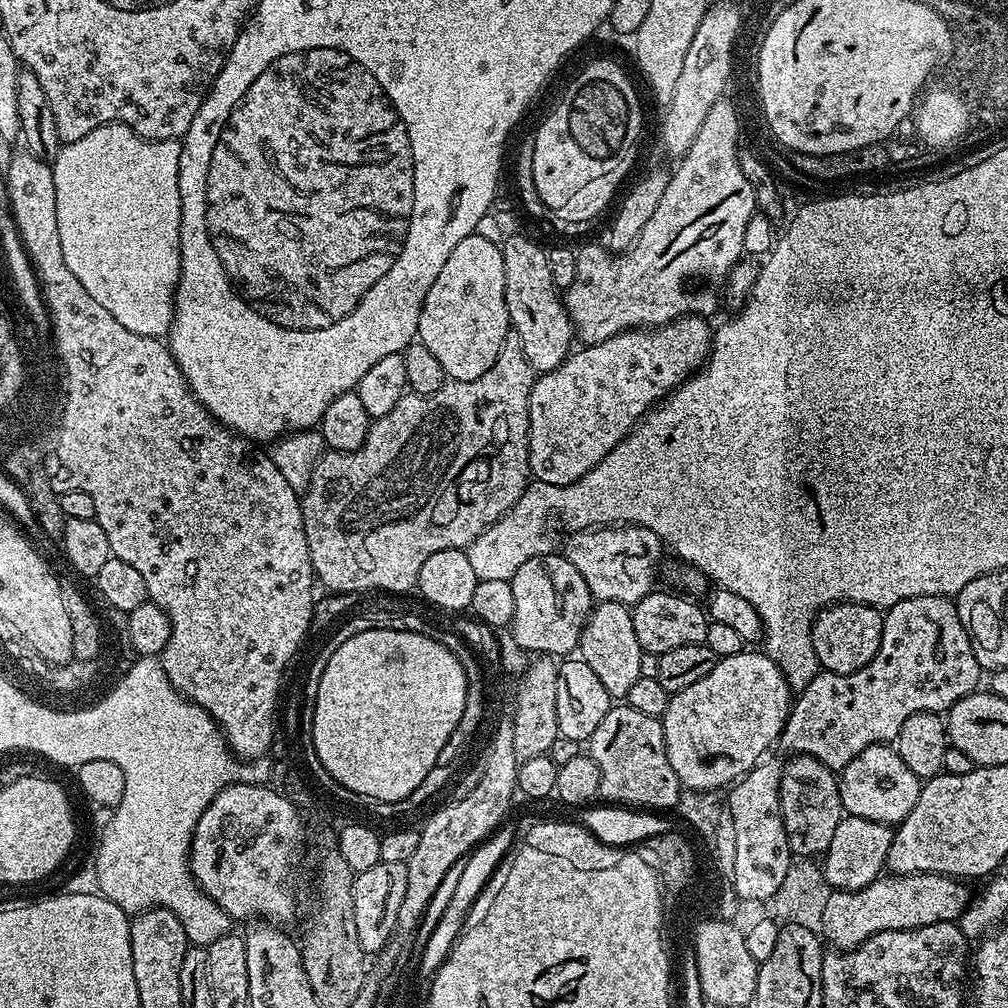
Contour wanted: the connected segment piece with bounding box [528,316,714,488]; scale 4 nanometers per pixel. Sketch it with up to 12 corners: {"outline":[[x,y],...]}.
{"outline":[[703,316],[537,375],[528,470],[586,474],[704,366]]}

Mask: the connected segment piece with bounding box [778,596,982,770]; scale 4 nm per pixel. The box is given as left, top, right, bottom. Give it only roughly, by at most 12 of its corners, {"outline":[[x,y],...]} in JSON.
{"outline":[[946,596],[884,612],[862,670],[821,670],[778,748],[842,769],[981,687]]}

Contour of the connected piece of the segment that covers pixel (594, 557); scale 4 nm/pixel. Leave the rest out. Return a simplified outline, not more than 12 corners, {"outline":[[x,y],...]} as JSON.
{"outline":[[635,524],[567,537],[590,594],[629,606],[653,591],[662,541]]}

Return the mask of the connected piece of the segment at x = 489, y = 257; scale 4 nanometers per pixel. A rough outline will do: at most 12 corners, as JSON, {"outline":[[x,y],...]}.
{"outline":[[462,238],[418,340],[452,382],[482,378],[510,325],[501,245]]}

